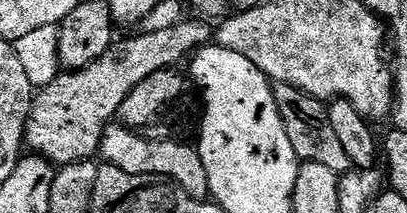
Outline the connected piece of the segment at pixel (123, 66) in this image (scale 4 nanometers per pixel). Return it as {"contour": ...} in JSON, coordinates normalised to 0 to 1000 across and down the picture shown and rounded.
{"contour":[[[494,85],[484,94],[447,89],[430,122],[410,122],[410,141],[381,141],[378,150],[339,146],[339,169],[319,188],[280,183],[278,211],[224,310],[162,333],[140,352],[133,376],[108,413],[98,418],[81,455],[81,512],[66,573],[61,615],[61,667],[74,718],[106,732],[133,779],[182,770],[197,751],[229,751],[246,718],[248,653],[268,601],[268,587],[290,559],[302,479],[312,479],[312,441],[351,385],[351,366],[371,366],[403,319],[432,324],[442,282],[462,286],[486,235],[506,221],[526,183],[528,150],[521,127],[511,131],[506,99]]]}

